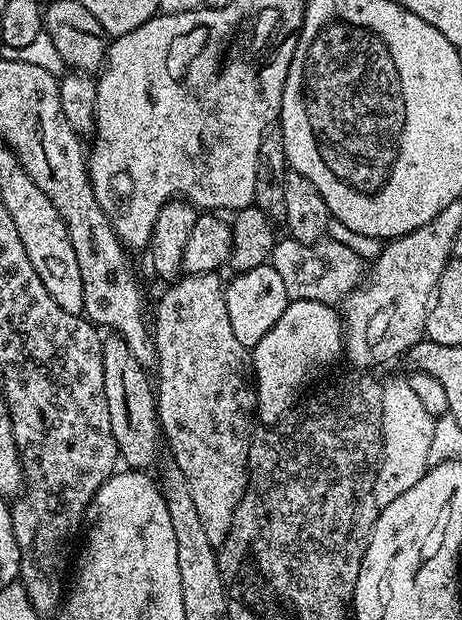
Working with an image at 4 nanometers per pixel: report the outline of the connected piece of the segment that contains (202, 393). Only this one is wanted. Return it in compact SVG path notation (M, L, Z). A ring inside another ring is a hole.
M214 271L197 273L196 275L184 274L174 280L171 287L159 299L155 307L155 319L153 315L153 338L155 341L155 358L159 367L159 379L157 375L157 406L159 408L159 426L165 441L171 445L170 455L173 462L185 473L185 481L189 481L189 493L193 493L193 501L197 504L197 513L201 516L201 525L205 525L205 534L209 541L216 545L222 545L227 539L229 529L233 525L233 513L241 501L241 497L247 488L247 462L249 461L249 449L253 438L253 428L257 423L257 408L255 405L255 368L253 366L252 352L233 334L233 325L229 321L229 309L225 305L225 283L219 280L220 276Z

